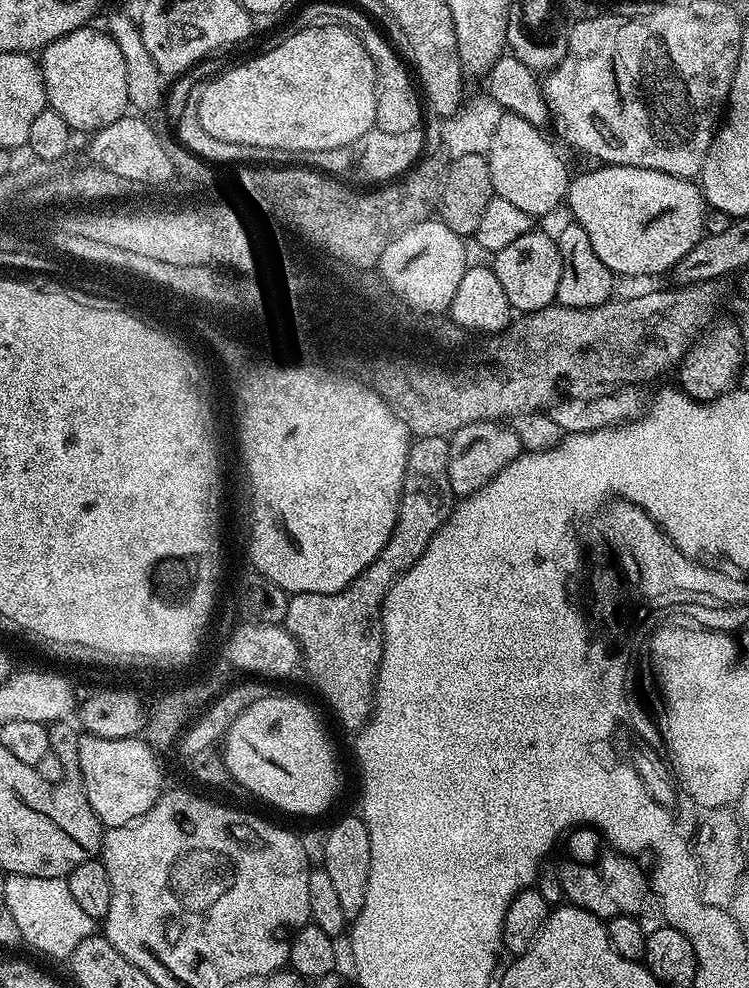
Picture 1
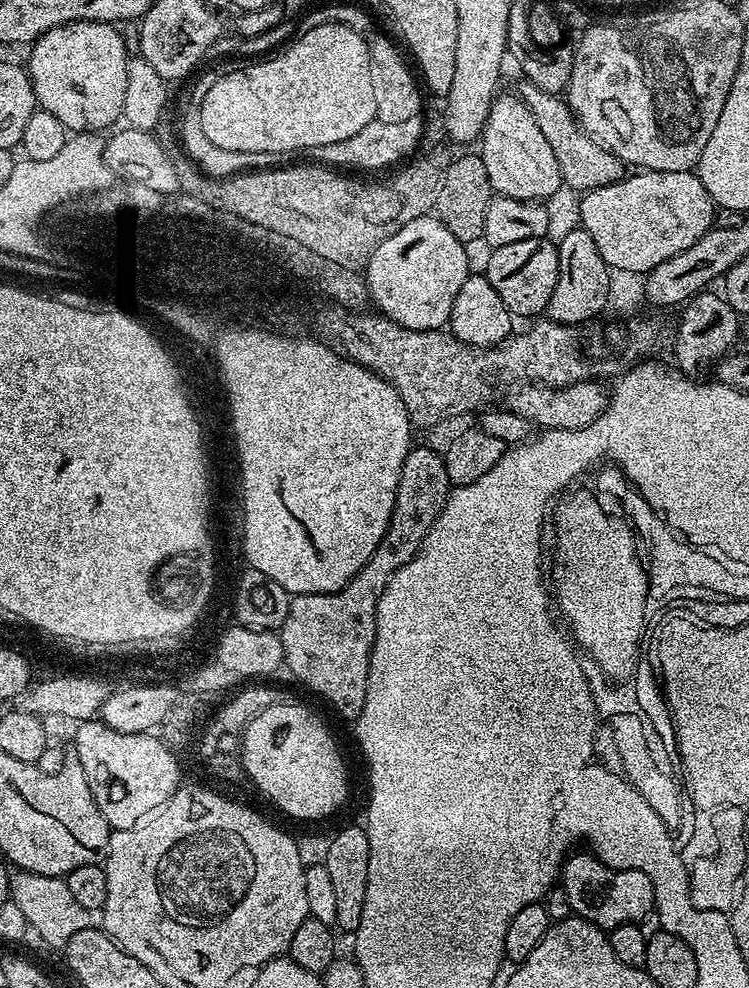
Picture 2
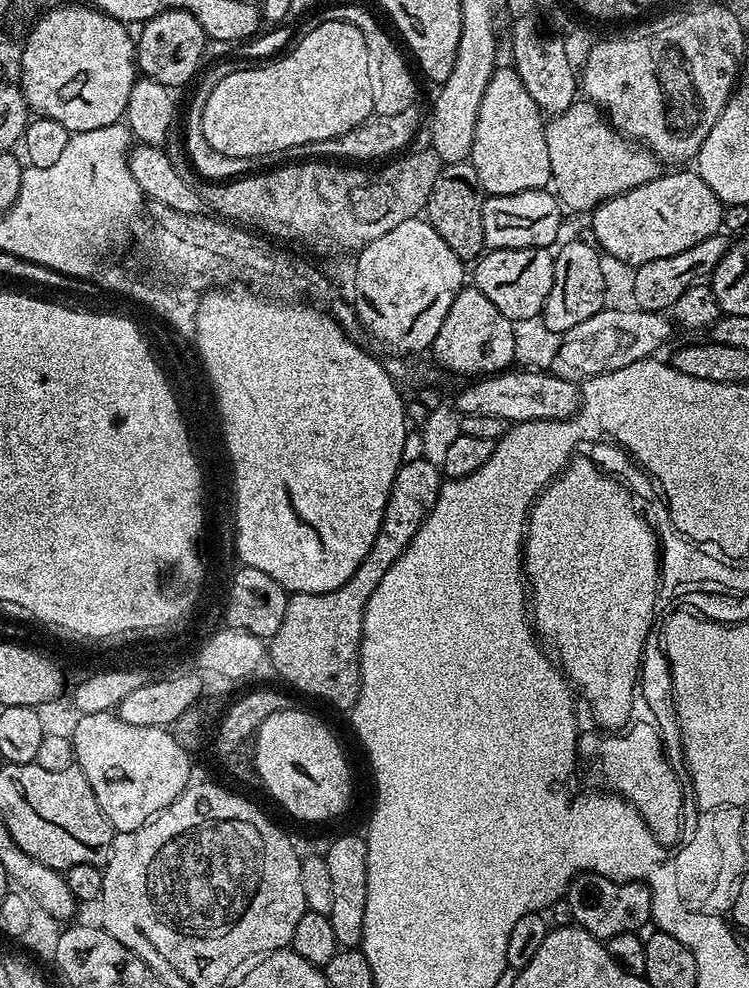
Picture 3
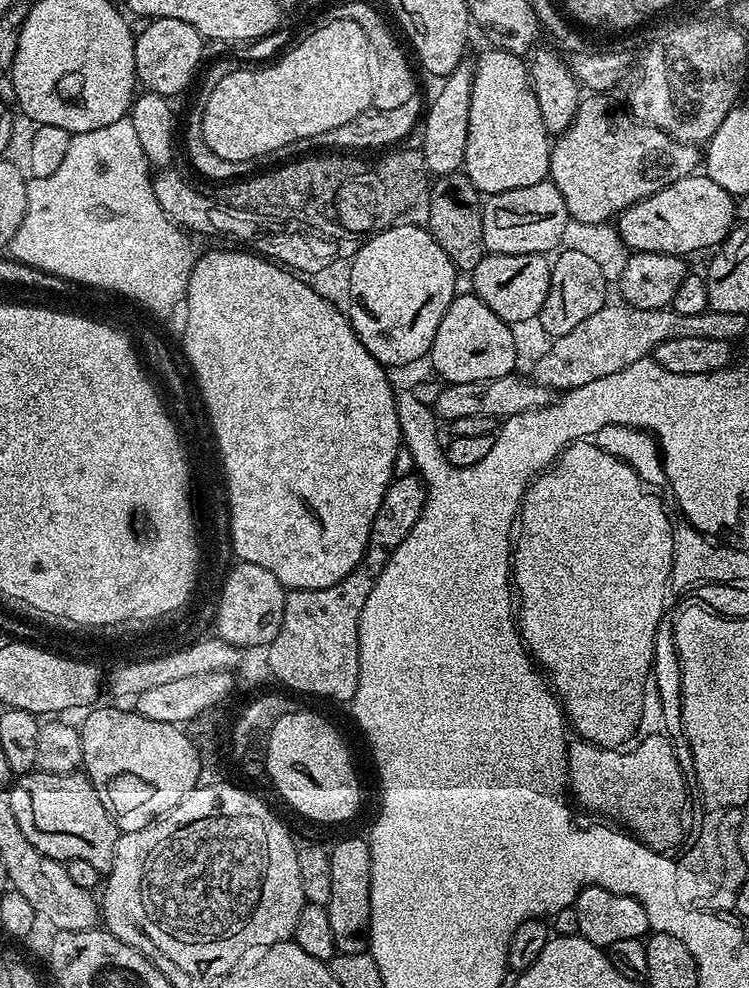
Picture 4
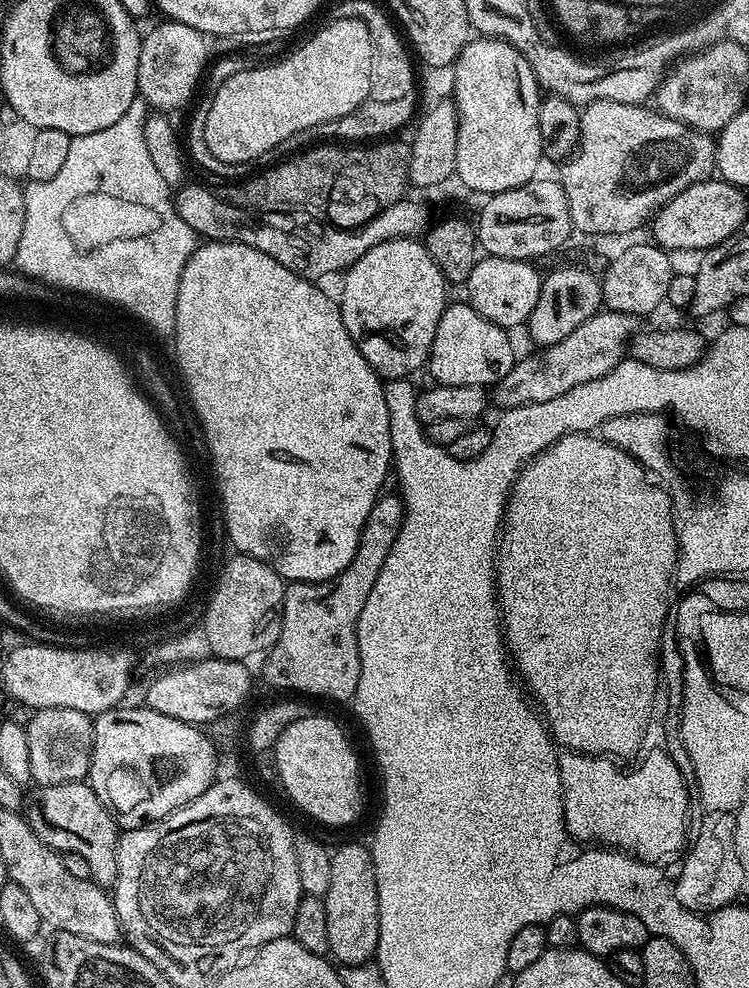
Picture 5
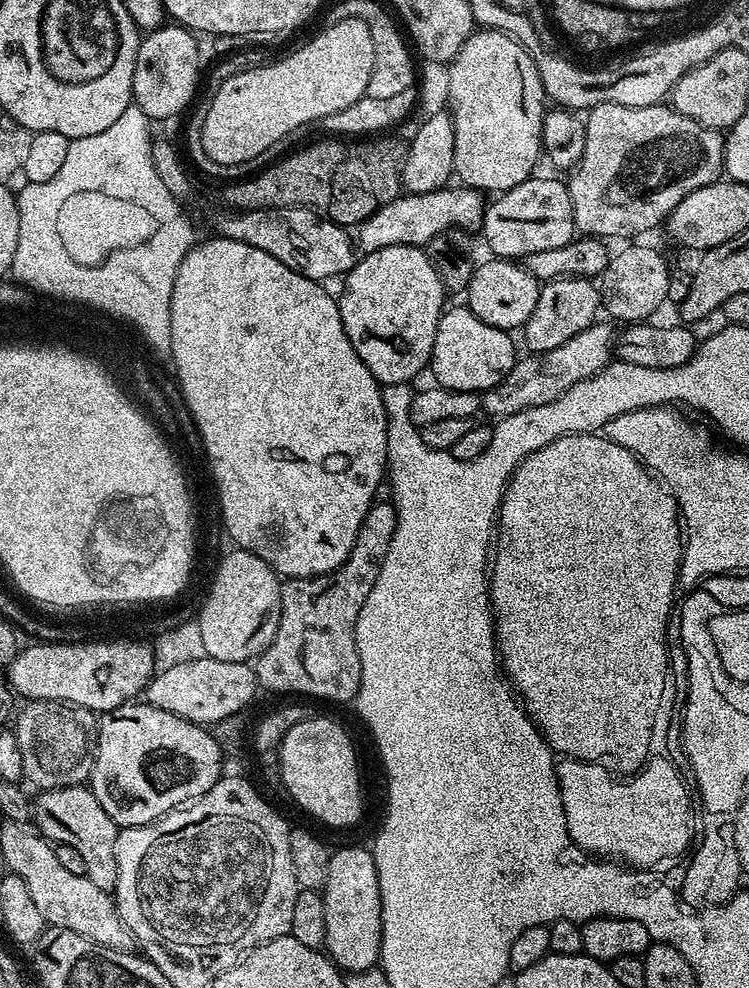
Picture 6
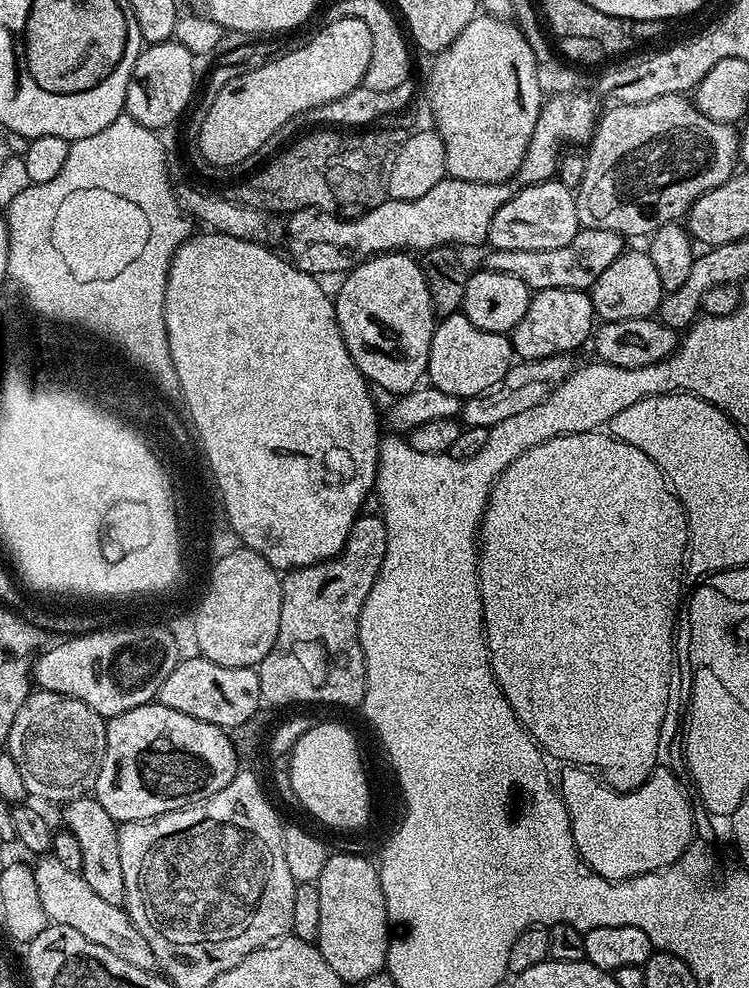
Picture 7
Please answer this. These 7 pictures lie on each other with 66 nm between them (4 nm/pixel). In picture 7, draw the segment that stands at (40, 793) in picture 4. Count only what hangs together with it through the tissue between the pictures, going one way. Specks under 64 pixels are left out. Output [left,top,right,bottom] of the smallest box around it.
[63,795,126,905]

